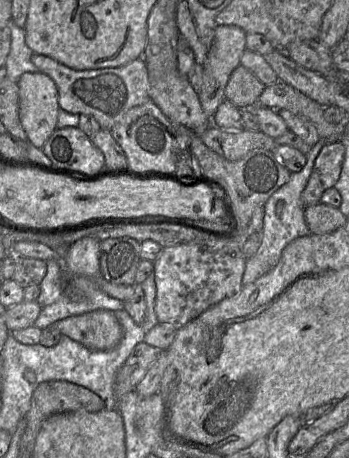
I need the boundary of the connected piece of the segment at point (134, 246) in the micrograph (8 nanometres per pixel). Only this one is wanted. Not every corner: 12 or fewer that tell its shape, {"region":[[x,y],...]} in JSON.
{"region":[[130,237],[100,244],[100,272],[134,285],[141,243]]}

